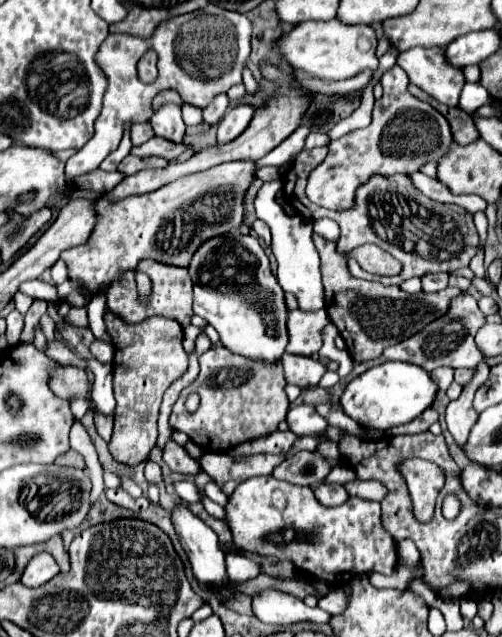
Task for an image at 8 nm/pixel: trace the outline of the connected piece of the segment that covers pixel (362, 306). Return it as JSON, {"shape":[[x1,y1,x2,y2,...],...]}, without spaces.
{"shape":[[313,235,315,247,321,255,321,273,325,287,325,307,331,317,331,323,339,329,345,339,347,351,355,363,369,361,381,357,383,349,409,339,431,321,439,319,449,311,449,305,455,297,463,295,457,287,447,287,439,293,417,293,409,295,399,287,385,287,375,281,363,281,351,277,347,271,347,255,337,251,337,243,323,239,321,235]]}

